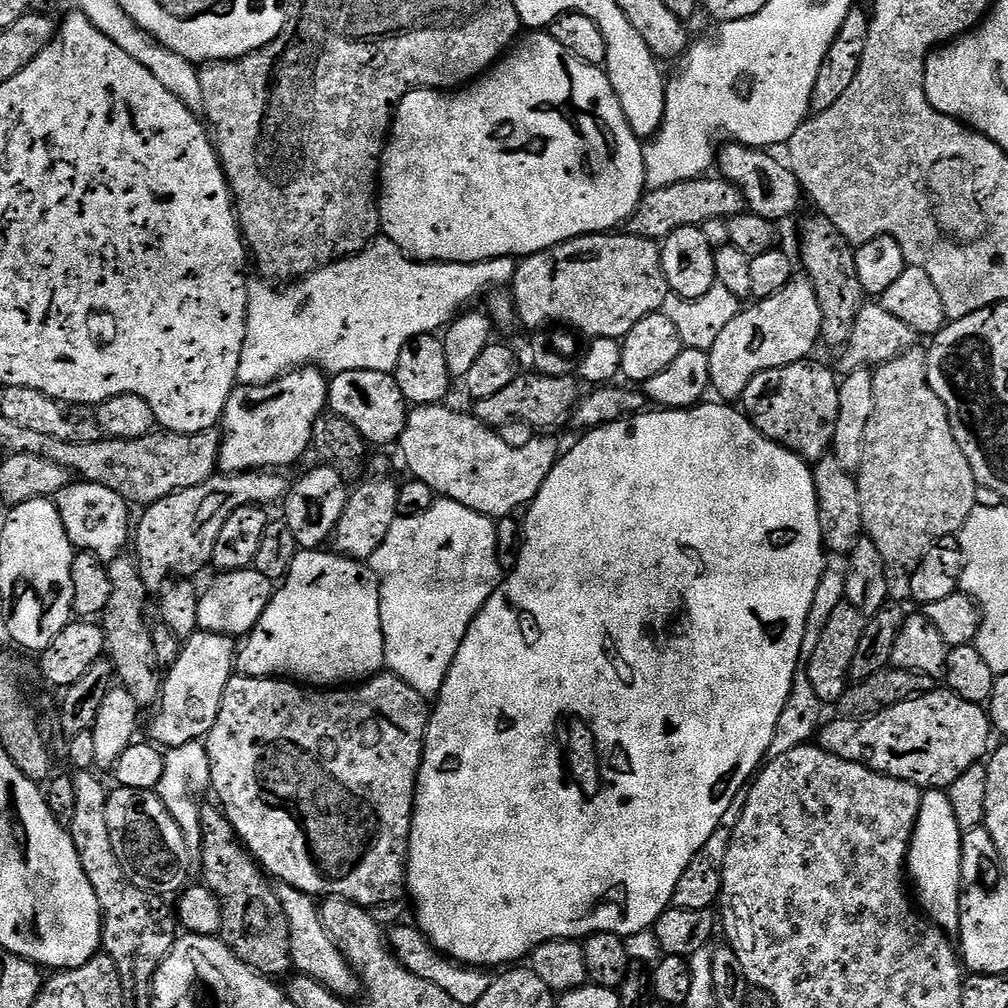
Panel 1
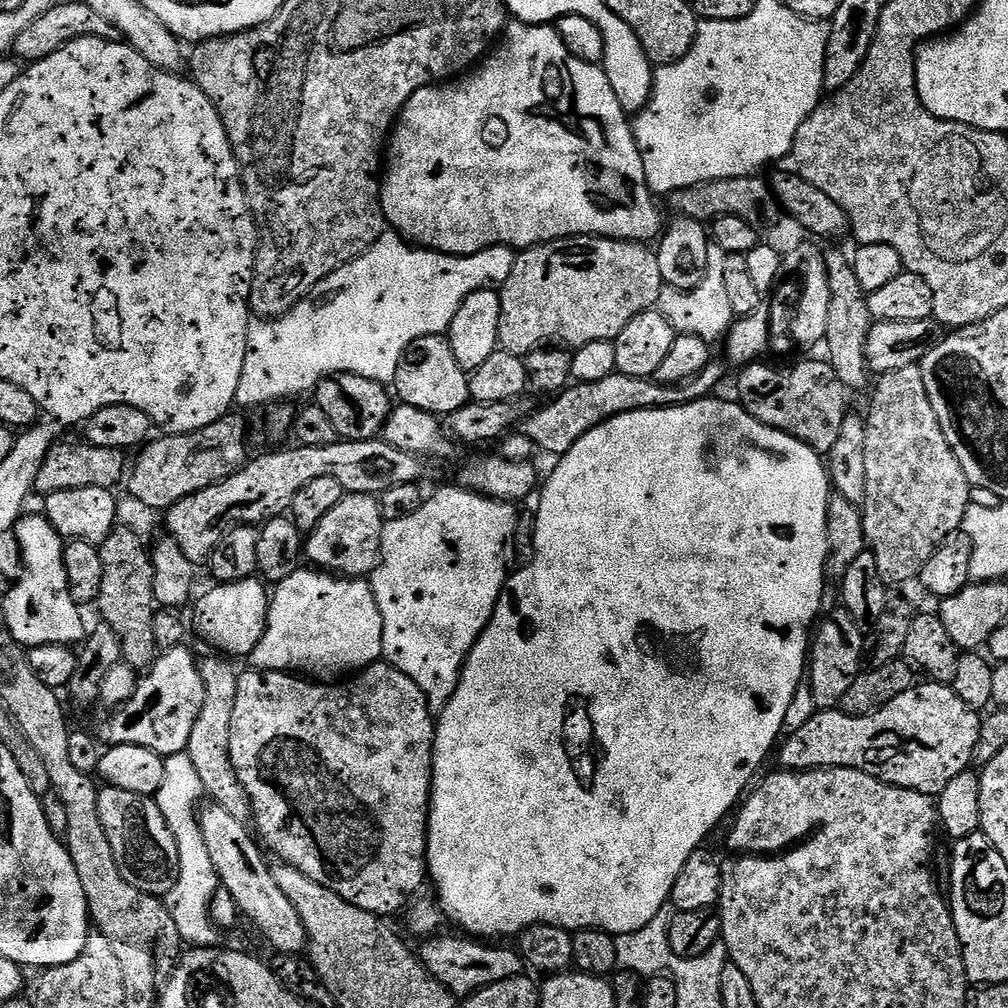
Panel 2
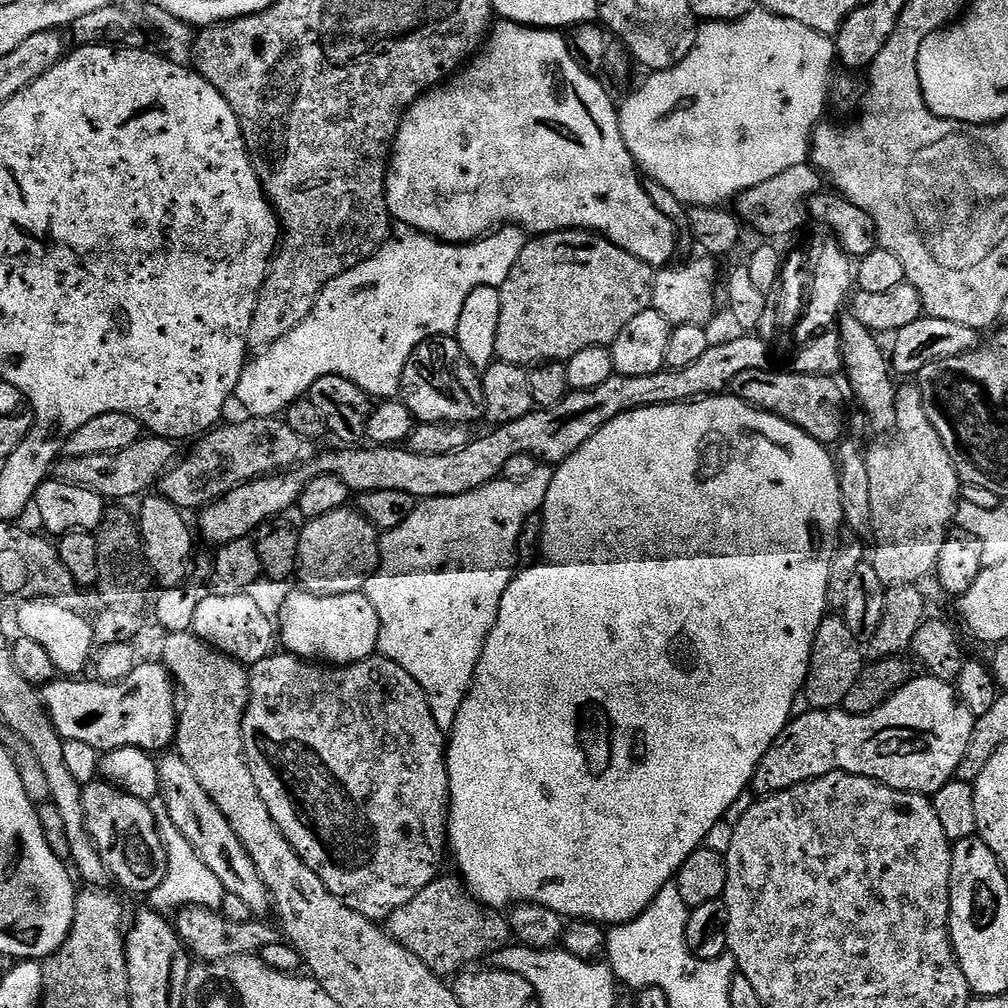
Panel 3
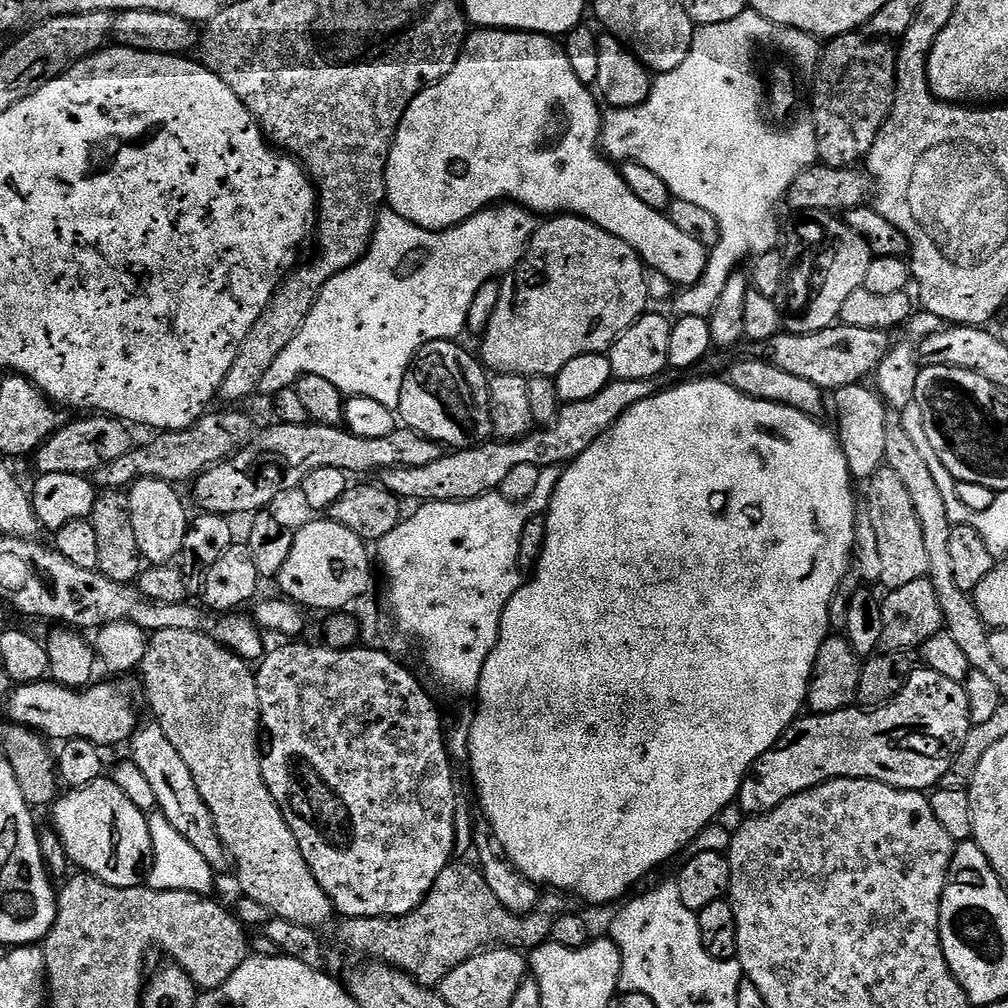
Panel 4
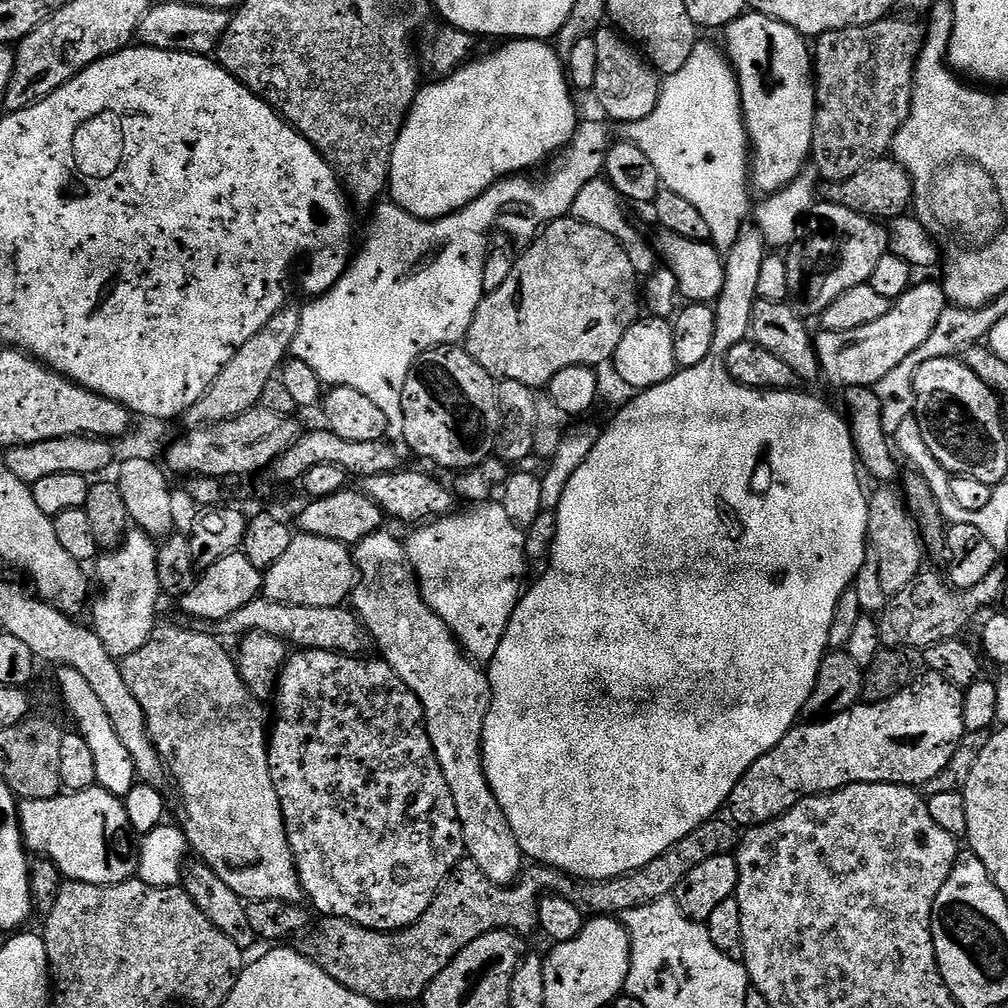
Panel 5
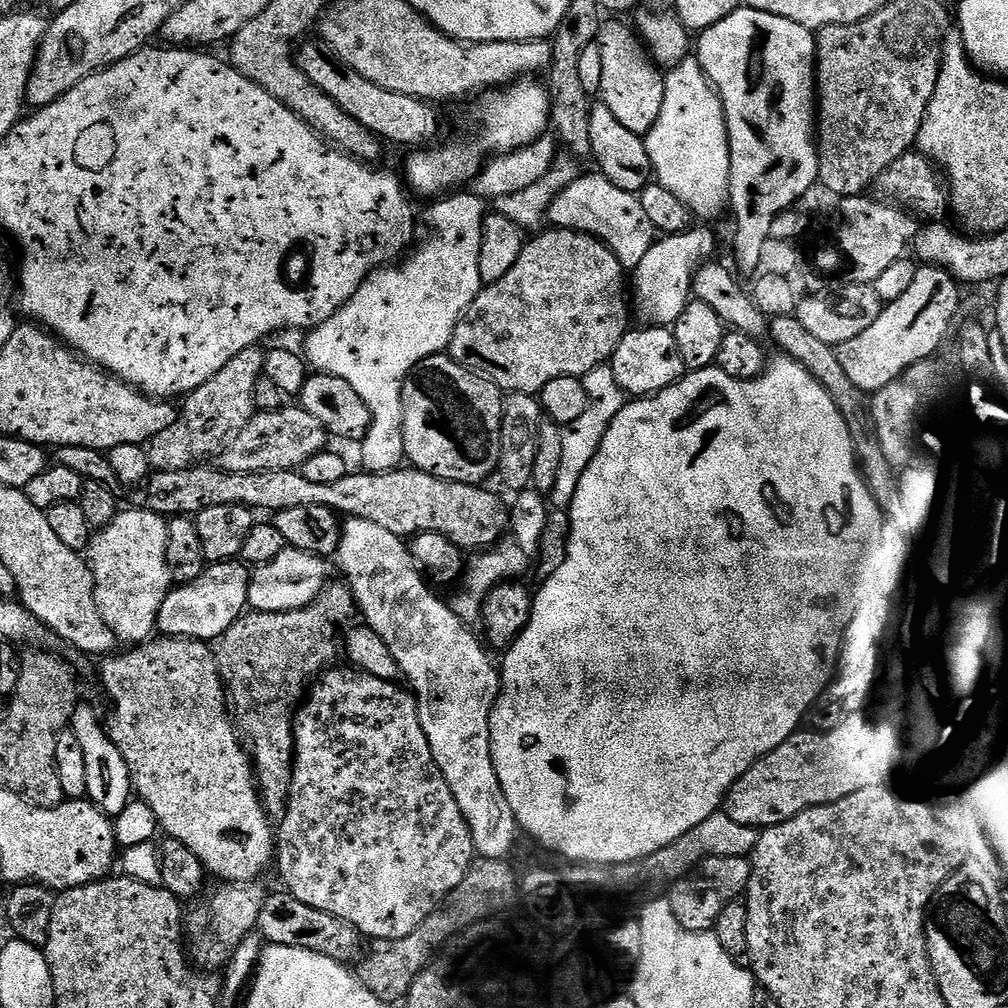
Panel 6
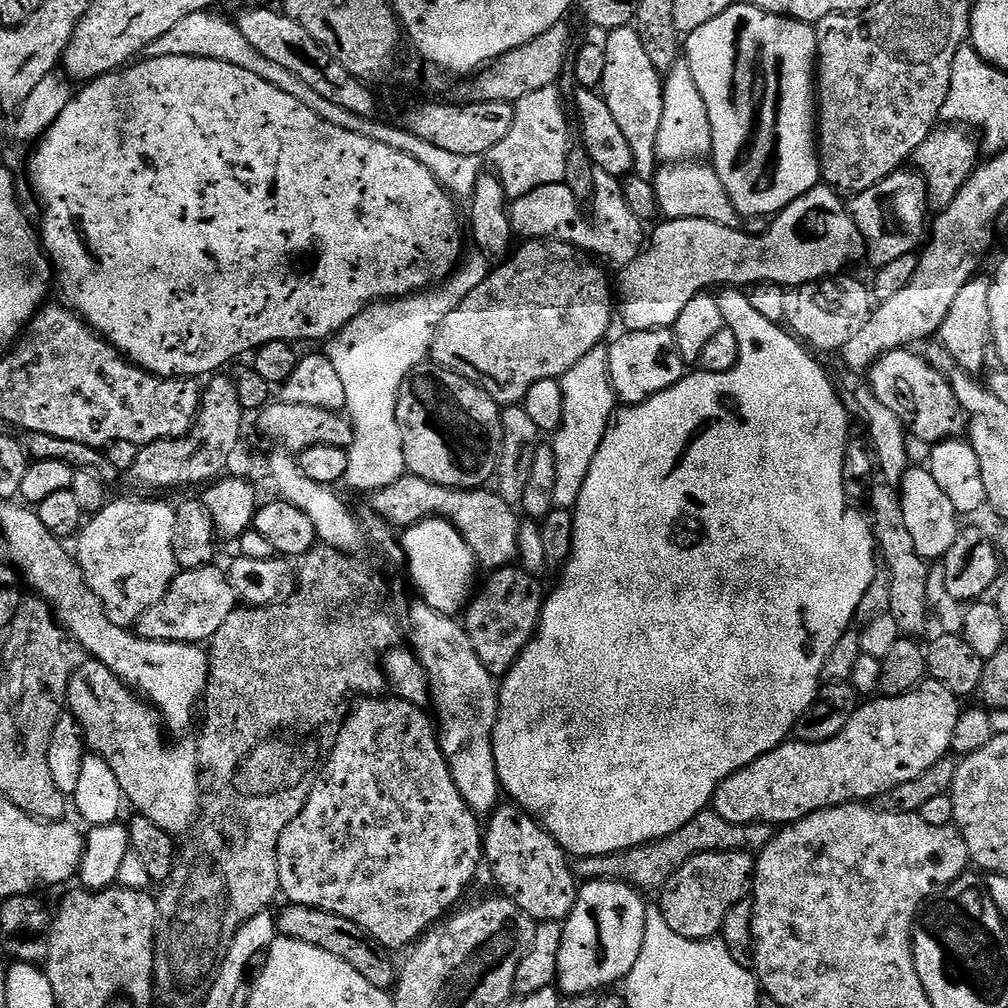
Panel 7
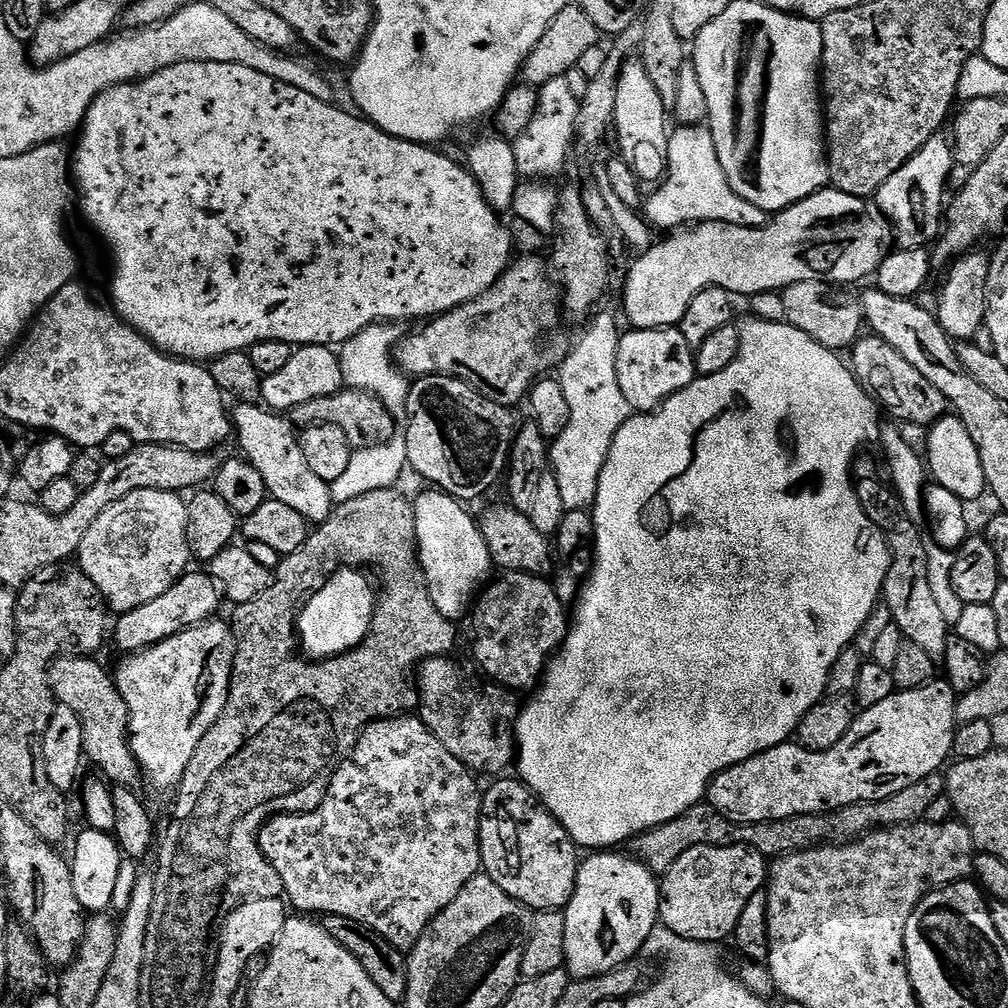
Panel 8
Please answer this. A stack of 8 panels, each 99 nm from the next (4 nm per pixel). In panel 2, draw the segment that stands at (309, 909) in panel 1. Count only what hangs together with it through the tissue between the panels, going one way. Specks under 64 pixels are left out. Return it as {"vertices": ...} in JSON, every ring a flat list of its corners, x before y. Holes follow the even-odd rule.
{"vertices":[[208,802,199,809,202,838,206,838,206,850,210,850,210,859,214,861,214,870,220,875,220,883,230,894,234,894,234,902,238,902,241,913,250,920,258,931,276,947,277,953,295,956,305,951,308,935,302,924,294,902,286,898,272,877,269,861,264,861,260,853,261,845,257,837,248,833,245,821,239,816,230,814,221,804]]}

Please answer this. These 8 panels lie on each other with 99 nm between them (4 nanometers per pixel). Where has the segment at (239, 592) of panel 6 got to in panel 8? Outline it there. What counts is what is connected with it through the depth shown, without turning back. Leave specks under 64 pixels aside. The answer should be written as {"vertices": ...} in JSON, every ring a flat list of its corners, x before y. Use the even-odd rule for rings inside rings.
{"vertices":[[189,571,181,576,180,581,162,598,154,598,154,602,146,602,146,606,138,606,138,610,130,610,115,621,116,644,124,651,124,654,135,654,143,649,152,648,155,644,161,644,169,640,174,634,183,632,185,628,192,628,195,624,202,624,205,620,213,619,220,608,222,593,220,585,212,579,207,571]]}

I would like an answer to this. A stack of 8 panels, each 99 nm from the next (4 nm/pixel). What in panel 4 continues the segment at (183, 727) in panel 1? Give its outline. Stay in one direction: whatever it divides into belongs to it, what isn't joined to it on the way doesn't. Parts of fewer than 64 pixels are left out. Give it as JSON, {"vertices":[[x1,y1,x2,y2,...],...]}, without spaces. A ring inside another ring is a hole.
{"vertices":[[45,678,33,684,15,685,12,691,8,693,6,703,8,703,7,719,11,723,30,728,33,732,39,732,52,742,85,740,101,746,120,744,123,740,124,743,131,741,133,732,137,731,138,728,136,708,132,705,131,694,126,689,119,688,116,684,99,684,99,682,96,682,89,687,77,690]]}

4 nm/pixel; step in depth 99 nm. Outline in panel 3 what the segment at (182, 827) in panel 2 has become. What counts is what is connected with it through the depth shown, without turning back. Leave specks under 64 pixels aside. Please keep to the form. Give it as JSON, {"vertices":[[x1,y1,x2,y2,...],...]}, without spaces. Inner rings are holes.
{"vertices":[[159,795,153,798,150,807,156,819,162,842,166,846,168,869,166,878,162,878,162,886,147,893,146,900,152,903,149,905,161,914,176,914,182,908,223,909,225,890,222,882,218,882,218,877,210,871,210,866,206,866,206,862,202,862,202,858,194,850,194,846,190,846,190,842,186,842,186,838,182,838,182,830,178,830,178,826,174,826,174,818,170,818,170,810,166,808,164,797]]}

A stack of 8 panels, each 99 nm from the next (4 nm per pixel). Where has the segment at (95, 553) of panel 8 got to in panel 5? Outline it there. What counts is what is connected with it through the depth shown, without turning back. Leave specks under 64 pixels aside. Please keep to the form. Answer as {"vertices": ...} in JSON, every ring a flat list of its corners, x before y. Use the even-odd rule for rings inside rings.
{"vertices":[[129,530,119,546,105,551,95,561,100,579,100,601,92,608,90,627,102,638,102,646,118,662,123,662,134,650,142,650,158,627,156,603,162,600,158,578,158,544,153,537,139,530]]}

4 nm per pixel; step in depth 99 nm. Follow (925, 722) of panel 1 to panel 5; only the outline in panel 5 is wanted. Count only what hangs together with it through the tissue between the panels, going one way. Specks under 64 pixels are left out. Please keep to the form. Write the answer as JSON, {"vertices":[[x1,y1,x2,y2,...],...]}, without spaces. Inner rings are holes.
{"vertices":[[927,679,921,684,913,683,890,700,860,702,854,708,839,712,837,716,830,716,819,722,797,723,795,728,788,731,786,738,782,738,782,742,778,742,774,750,762,754,762,758,758,758,758,762,754,762,754,766,750,766,746,774,742,774,738,786,734,786,726,805,731,823,747,830,753,828,755,824,776,820,783,812,789,812,808,796,837,792,839,788,845,788,851,784,922,786,930,782,930,778,937,776,948,765,950,758,954,758,956,748,963,741,966,733,962,718,964,697,961,689,953,688,945,680],[920,704,925,704,929,714,932,715,932,752,927,748,927,738,920,736,919,726,908,721,908,715,918,711]]}

